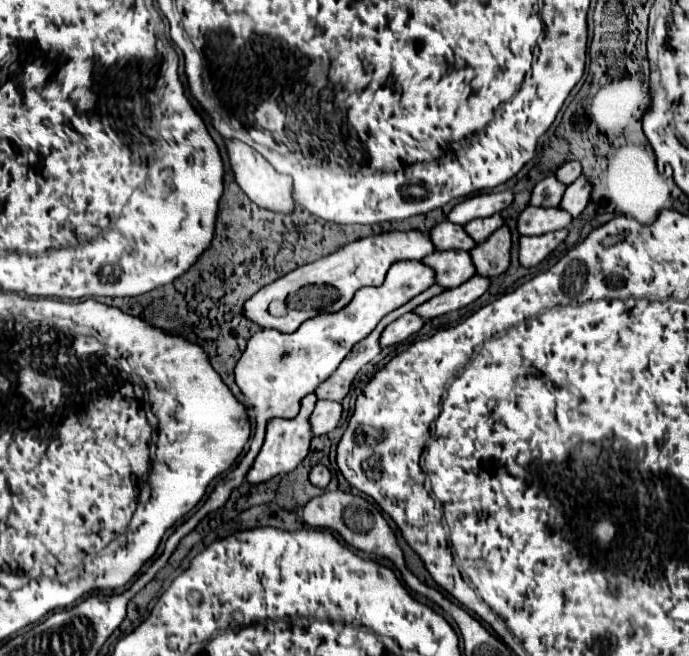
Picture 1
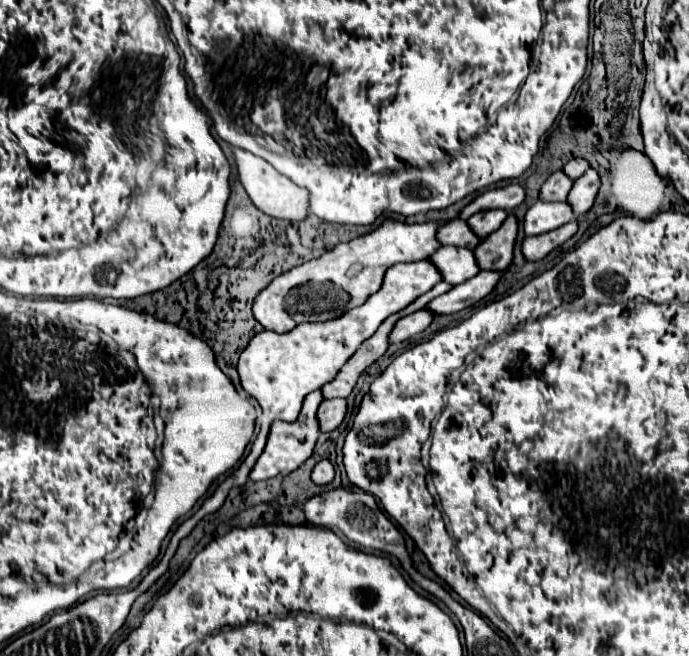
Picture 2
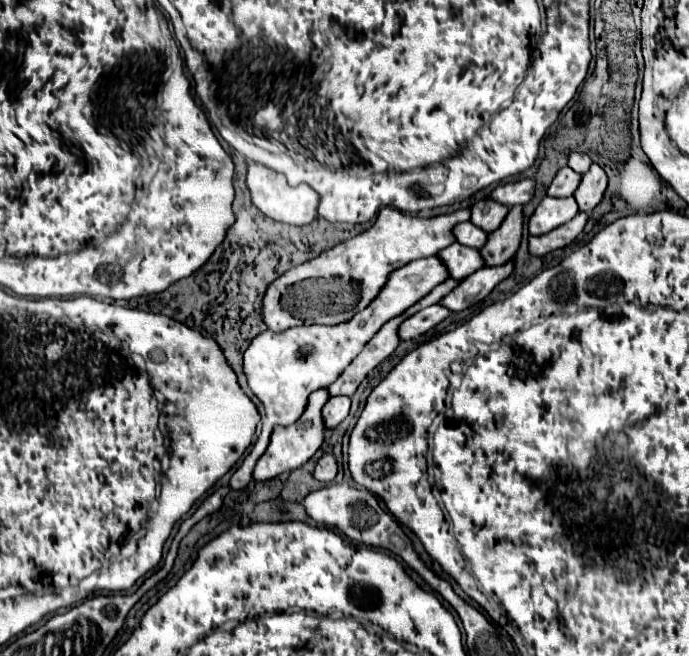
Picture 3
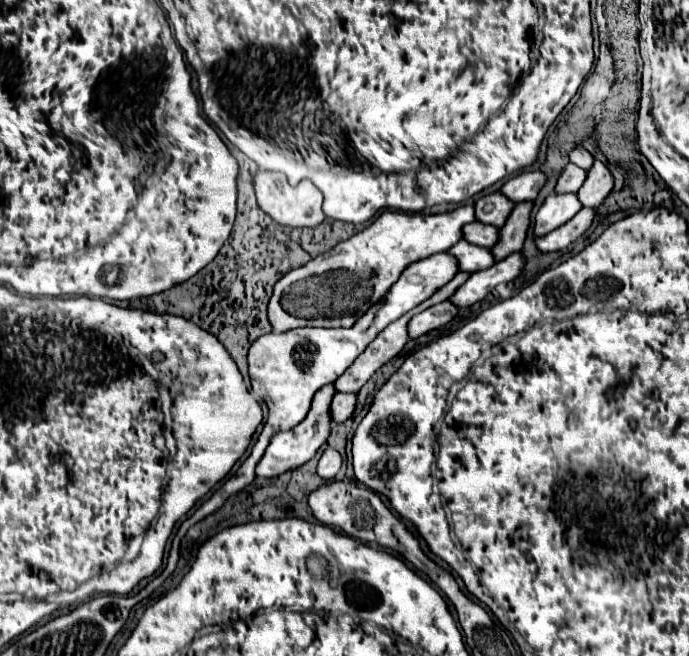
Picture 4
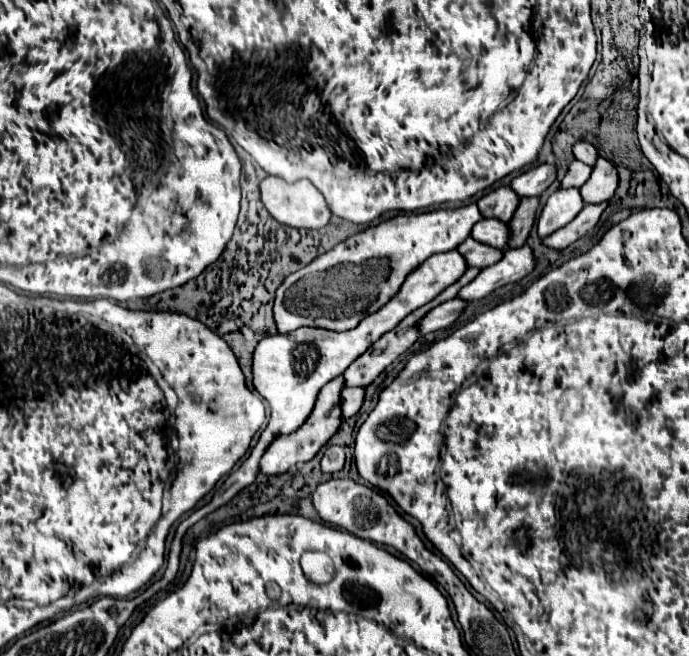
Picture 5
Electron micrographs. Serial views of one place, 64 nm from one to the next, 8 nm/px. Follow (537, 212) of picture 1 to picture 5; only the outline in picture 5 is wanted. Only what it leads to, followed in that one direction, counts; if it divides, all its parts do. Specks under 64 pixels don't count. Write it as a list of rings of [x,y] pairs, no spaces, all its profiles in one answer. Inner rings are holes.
[[[578,188],[556,190],[548,198],[548,202],[538,218],[538,236],[546,238],[552,232],[556,232],[558,228],[564,228],[568,222],[572,222],[576,218],[576,214],[582,208],[584,208],[584,200],[582,200]]]

